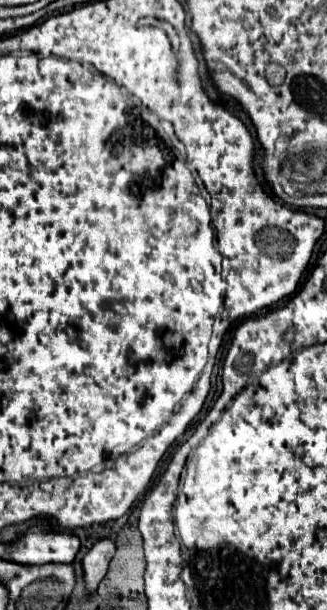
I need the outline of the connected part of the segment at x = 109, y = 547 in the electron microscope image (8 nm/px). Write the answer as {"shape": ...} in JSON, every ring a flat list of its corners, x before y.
{"shape":[[104,538,92,546,92,550,84,556,82,560,82,570,84,570,84,582,86,582,86,592,94,594,100,580,106,576,108,564,116,552,116,546,110,538]]}

